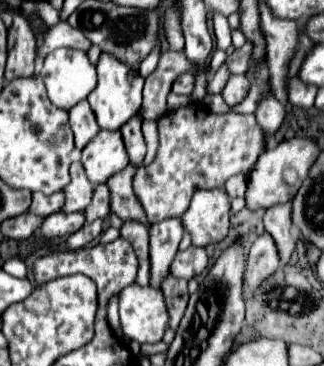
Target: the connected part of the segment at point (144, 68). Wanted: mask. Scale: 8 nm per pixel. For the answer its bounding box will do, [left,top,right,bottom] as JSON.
[138,45,160,78]

